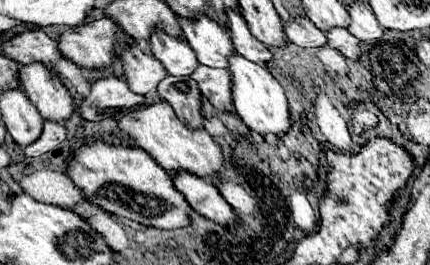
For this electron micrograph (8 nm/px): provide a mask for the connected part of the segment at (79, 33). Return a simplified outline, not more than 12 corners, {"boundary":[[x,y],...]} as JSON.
{"boundary":[[115,21],[69,27],[59,37],[65,59],[85,69],[115,55]]}

